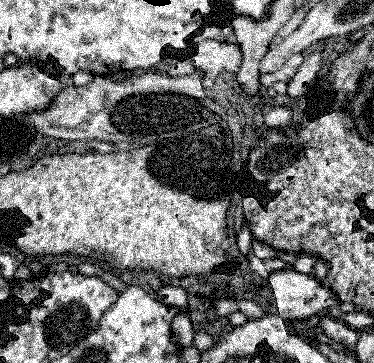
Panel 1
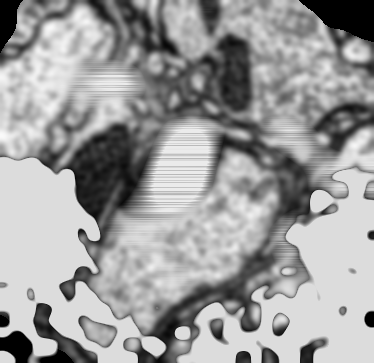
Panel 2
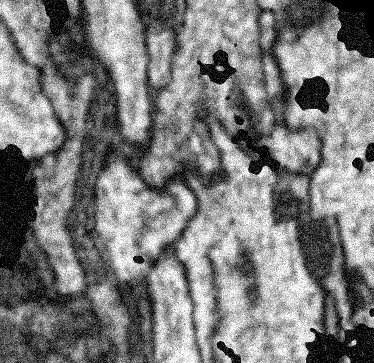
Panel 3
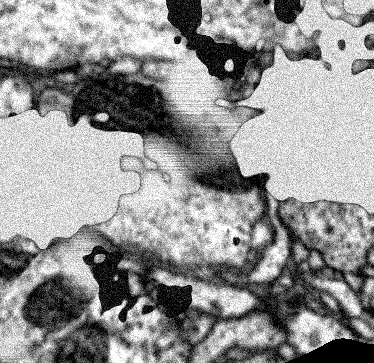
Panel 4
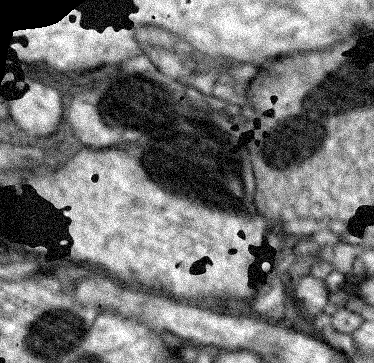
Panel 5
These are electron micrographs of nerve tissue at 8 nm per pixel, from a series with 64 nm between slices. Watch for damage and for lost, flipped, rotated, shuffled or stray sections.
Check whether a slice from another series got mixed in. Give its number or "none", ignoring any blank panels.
3

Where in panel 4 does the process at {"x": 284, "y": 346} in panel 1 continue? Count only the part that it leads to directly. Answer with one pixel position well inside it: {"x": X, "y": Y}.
{"x": 260, "y": 332}

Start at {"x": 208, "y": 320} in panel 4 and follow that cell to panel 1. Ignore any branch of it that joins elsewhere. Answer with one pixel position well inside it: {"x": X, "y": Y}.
{"x": 190, "y": 358}

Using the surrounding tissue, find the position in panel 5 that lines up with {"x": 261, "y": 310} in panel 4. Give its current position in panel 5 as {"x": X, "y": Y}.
{"x": 260, "y": 339}

